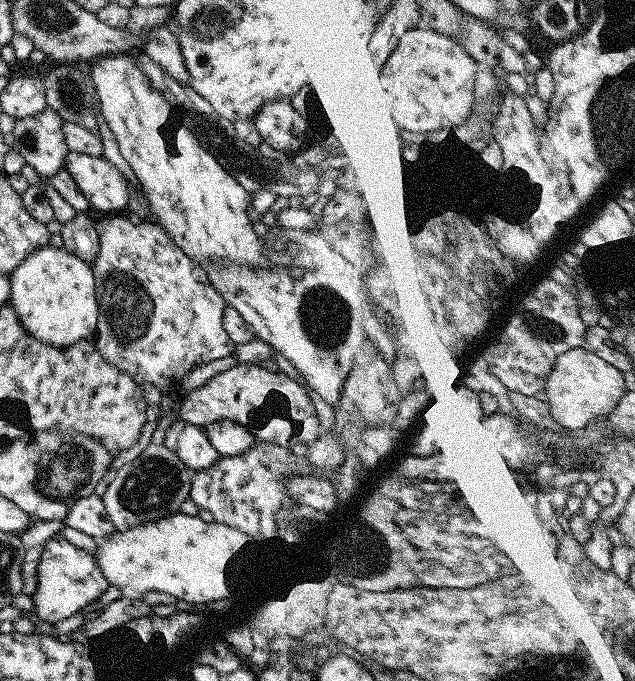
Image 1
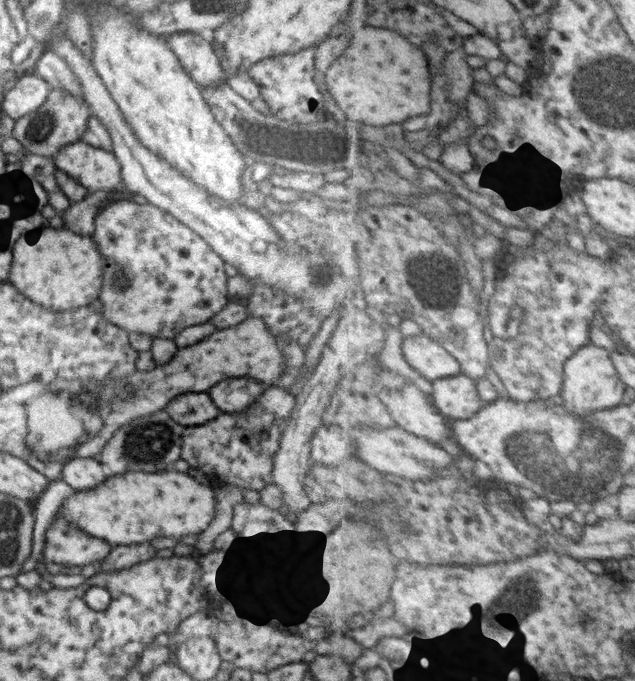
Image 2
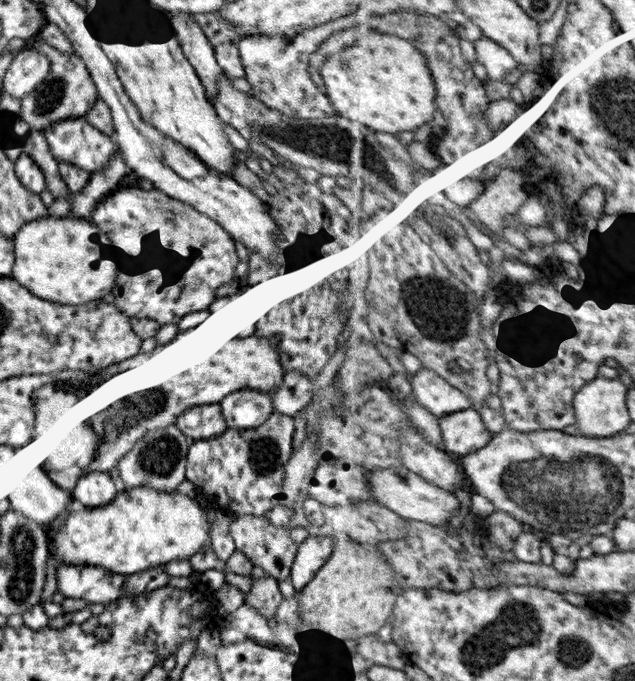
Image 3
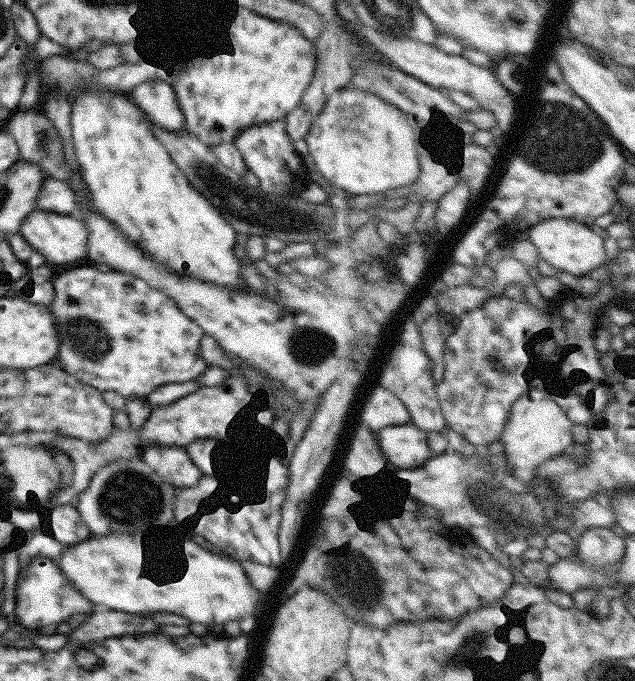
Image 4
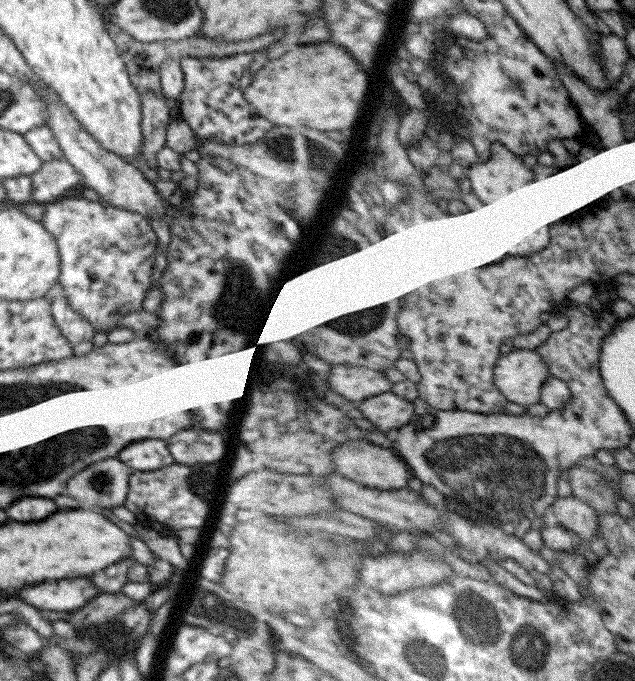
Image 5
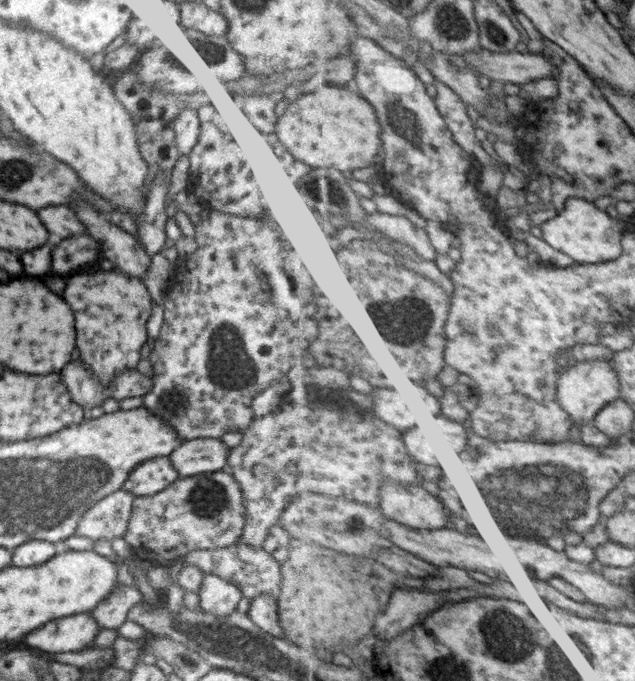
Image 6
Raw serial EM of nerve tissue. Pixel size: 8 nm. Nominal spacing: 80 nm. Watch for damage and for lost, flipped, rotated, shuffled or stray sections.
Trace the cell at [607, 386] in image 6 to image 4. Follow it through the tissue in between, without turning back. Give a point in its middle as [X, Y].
[538, 431]

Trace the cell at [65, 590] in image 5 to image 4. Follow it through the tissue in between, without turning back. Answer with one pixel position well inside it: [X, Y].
[44, 597]

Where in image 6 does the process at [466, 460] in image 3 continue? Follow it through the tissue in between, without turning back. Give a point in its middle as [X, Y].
[557, 488]

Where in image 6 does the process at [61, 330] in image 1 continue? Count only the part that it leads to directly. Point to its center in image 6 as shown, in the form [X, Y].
[22, 323]

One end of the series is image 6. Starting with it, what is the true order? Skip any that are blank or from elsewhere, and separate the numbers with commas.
6, 5, 3, 2, 4, 1

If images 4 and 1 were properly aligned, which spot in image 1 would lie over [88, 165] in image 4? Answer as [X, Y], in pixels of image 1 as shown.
[112, 115]

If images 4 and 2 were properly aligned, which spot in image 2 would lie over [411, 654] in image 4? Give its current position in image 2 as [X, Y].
[458, 605]

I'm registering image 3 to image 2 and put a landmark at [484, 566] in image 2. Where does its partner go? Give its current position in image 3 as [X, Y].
[475, 599]

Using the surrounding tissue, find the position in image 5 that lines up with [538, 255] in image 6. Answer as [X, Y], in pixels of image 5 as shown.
[461, 204]

